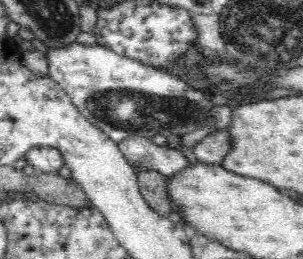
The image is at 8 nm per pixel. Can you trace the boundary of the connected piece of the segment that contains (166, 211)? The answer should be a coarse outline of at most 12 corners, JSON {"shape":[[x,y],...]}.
{"shape":[[140,168],[143,197],[162,216],[170,216],[170,179]]}

